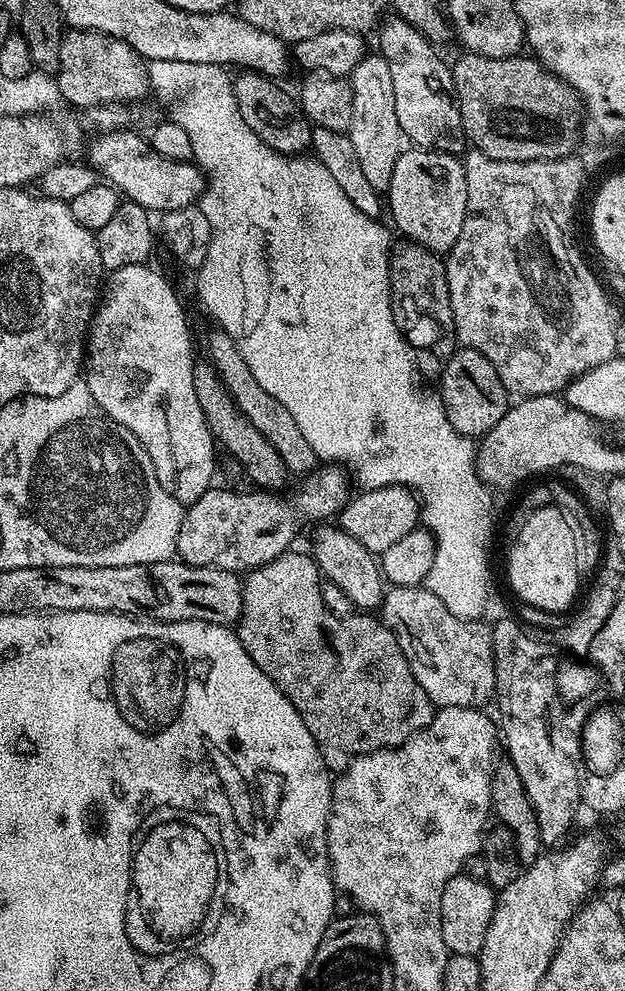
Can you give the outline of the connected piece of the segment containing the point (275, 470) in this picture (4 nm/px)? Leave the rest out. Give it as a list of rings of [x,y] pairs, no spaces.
[[[196,362],[193,366],[194,391],[215,443],[221,449],[224,447],[240,463],[241,470],[248,475],[248,480],[252,483],[249,485],[270,493],[279,493],[287,489],[290,484],[290,473],[286,462],[282,462],[278,450],[274,450],[274,446],[270,446],[270,442],[266,442],[266,438],[258,434],[254,422],[250,422],[250,418],[246,418],[246,414],[238,410],[216,367],[211,362],[203,363]]]

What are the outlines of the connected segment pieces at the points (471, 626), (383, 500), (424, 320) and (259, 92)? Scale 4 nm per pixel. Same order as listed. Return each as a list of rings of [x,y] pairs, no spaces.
[[[395,586],[389,587],[378,609],[379,619],[391,630],[394,638],[398,638],[398,646],[402,646],[402,654],[412,668],[414,678],[422,690],[432,699],[437,709],[471,708],[484,706],[488,699],[496,696],[496,658],[492,645],[492,630],[483,619],[463,620],[450,610],[427,586]]]
[[[391,484],[385,488],[365,488],[357,491],[341,509],[338,524],[346,534],[358,538],[358,542],[362,542],[366,550],[379,554],[390,550],[394,542],[406,538],[406,534],[410,534],[412,529],[421,523],[421,507],[417,493],[403,484]]]
[[[400,242],[400,244],[391,249],[388,258],[388,277],[390,278],[390,286],[392,287],[392,309],[394,310],[394,318],[396,319],[396,325],[400,327],[400,332],[404,336],[404,340],[408,343],[409,348],[415,350],[419,355],[415,357],[416,367],[421,373],[433,372],[433,374],[439,374],[444,370],[444,361],[456,351],[458,347],[458,341],[456,339],[456,327],[454,326],[454,314],[452,313],[452,307],[450,306],[450,290],[448,289],[448,283],[446,282],[446,274],[444,273],[444,260],[435,252],[431,252],[430,249],[424,248],[420,244],[414,244],[411,242]]]
[[[244,70],[239,75],[232,80],[232,93],[246,126],[250,126],[250,130],[262,138],[267,148],[272,148],[281,156],[292,158],[307,153],[312,146],[314,128],[307,119],[302,118],[297,97],[293,93],[291,96],[286,89],[279,88],[275,79],[262,72]]]

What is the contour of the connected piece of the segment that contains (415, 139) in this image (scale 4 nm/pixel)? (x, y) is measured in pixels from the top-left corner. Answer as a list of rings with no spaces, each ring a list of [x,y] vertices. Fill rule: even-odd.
[[[392,14],[379,25],[380,47],[378,52],[384,56],[386,65],[390,68],[391,81],[394,85],[395,113],[398,116],[398,126],[403,135],[418,148],[427,148],[434,152],[451,152],[460,154],[465,151],[466,137],[462,126],[462,114],[456,104],[456,87],[452,81],[452,69],[449,61],[439,56],[431,40],[428,40],[410,22],[401,16]]]

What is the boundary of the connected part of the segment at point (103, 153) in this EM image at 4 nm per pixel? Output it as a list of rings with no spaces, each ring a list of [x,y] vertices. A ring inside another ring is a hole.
[[[129,130],[101,131],[87,145],[87,163],[100,178],[111,184],[121,197],[142,206],[149,214],[182,210],[196,204],[204,195],[206,177],[195,163],[162,158],[147,139]],[[156,212],[156,213],[155,213]]]

